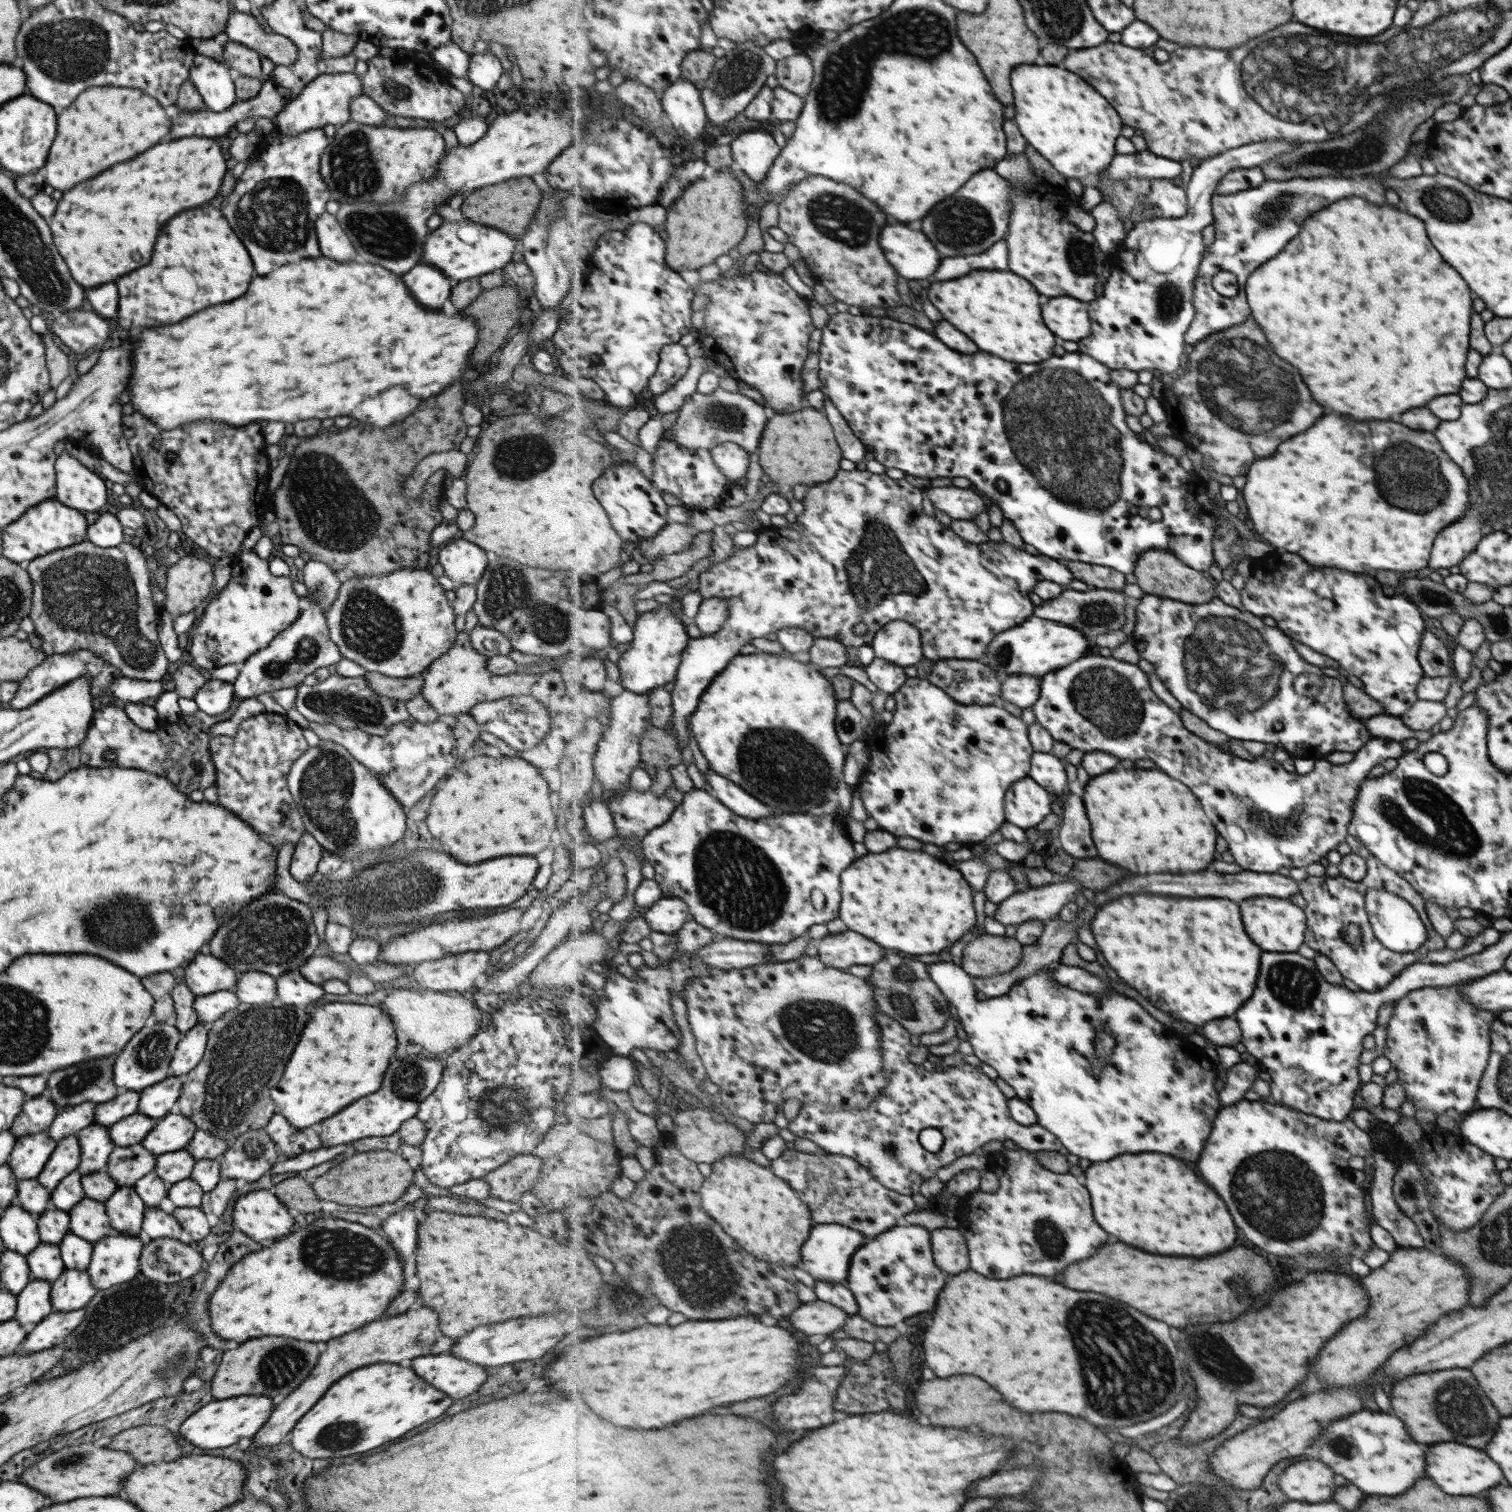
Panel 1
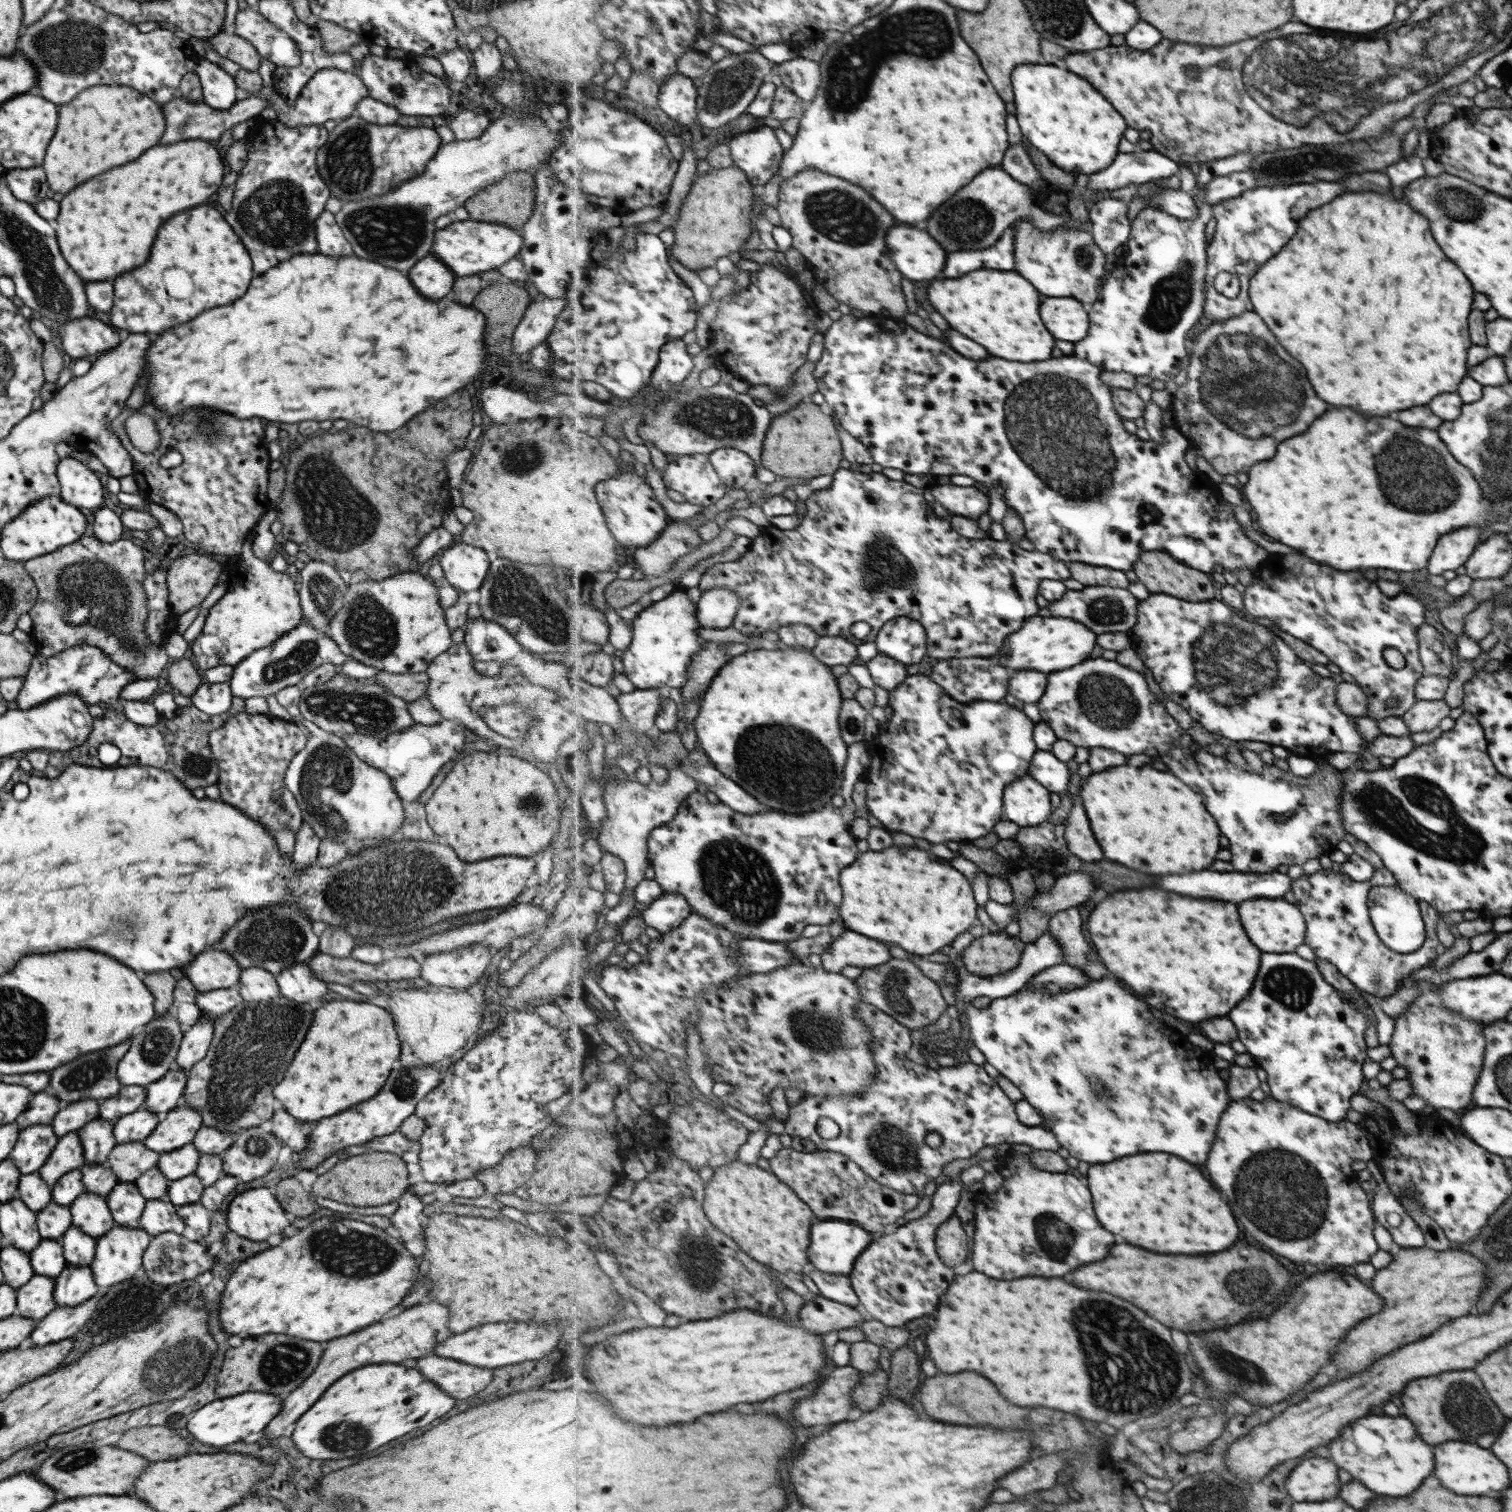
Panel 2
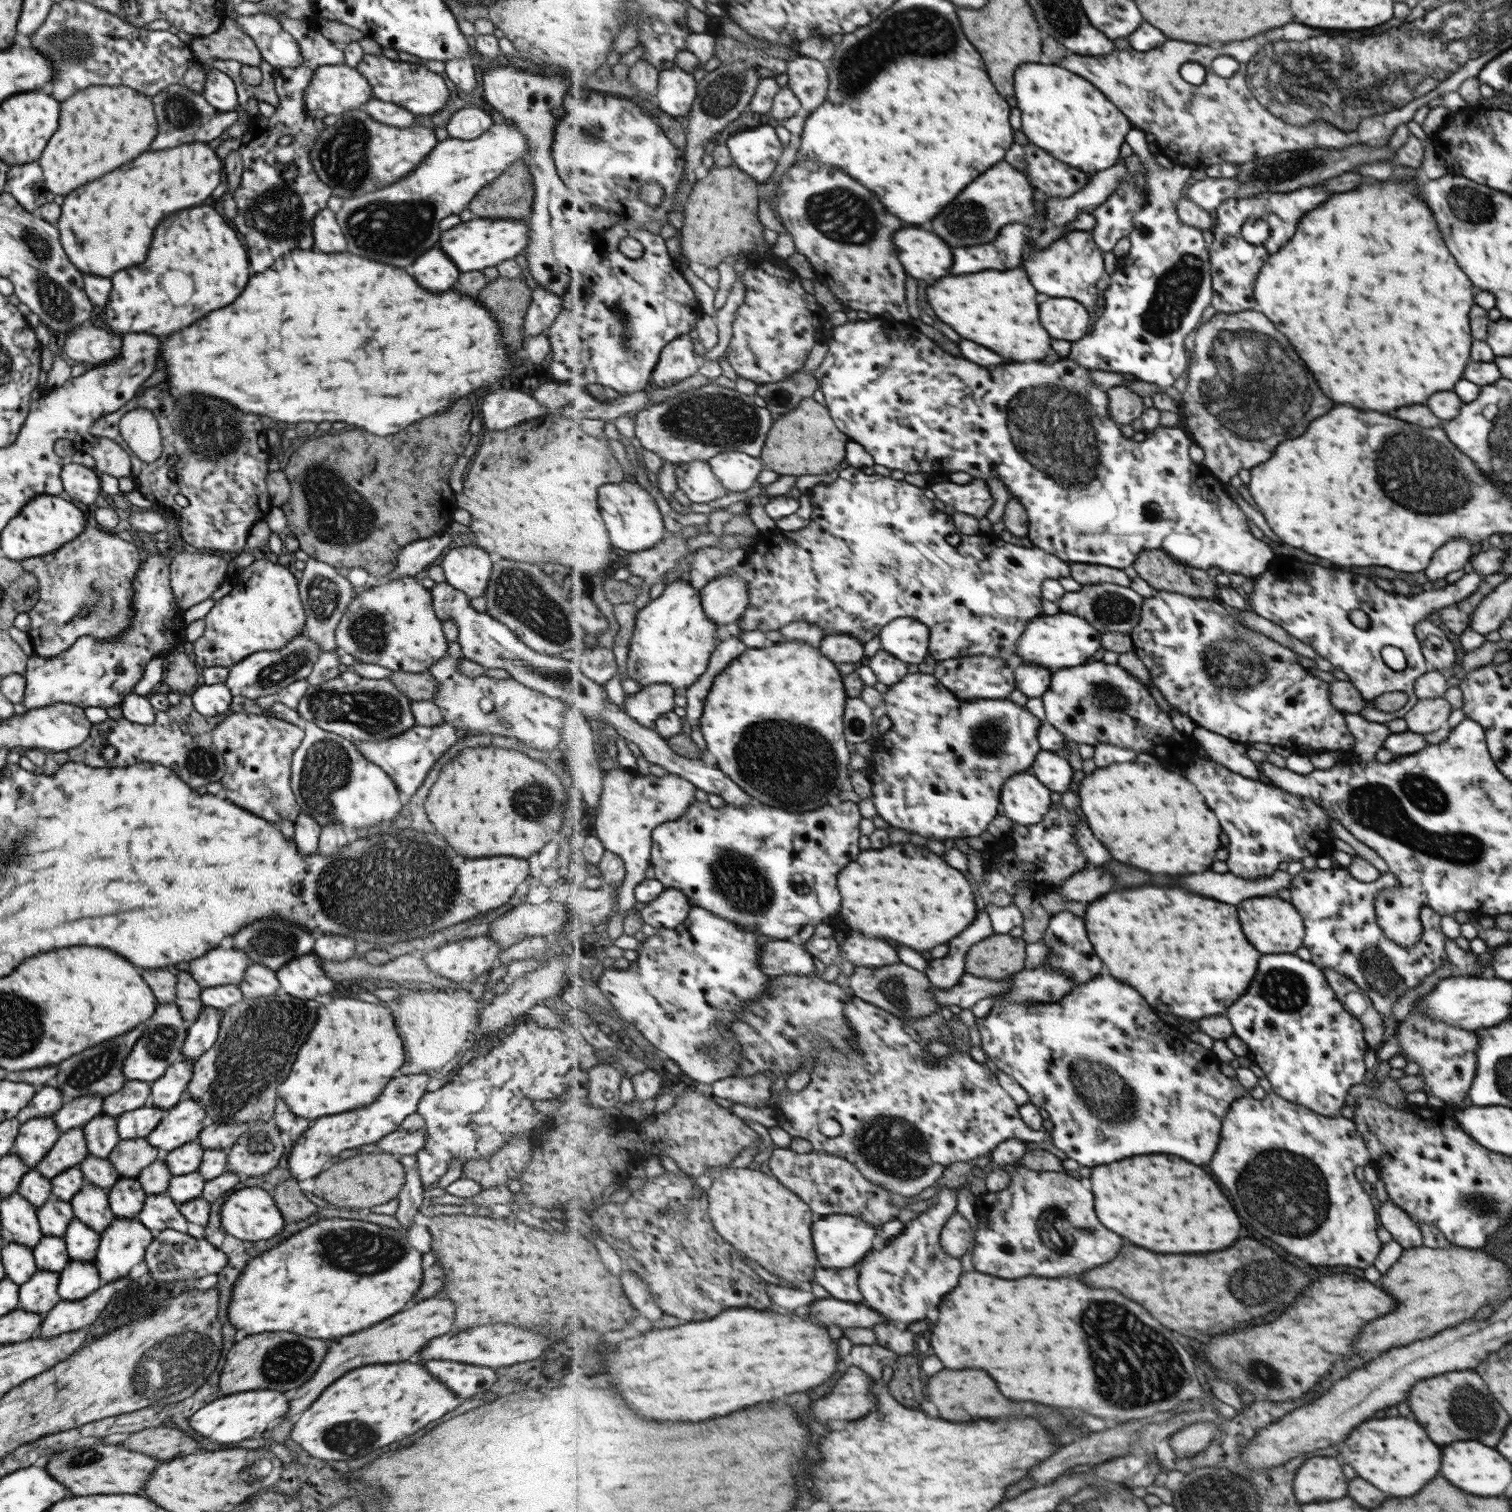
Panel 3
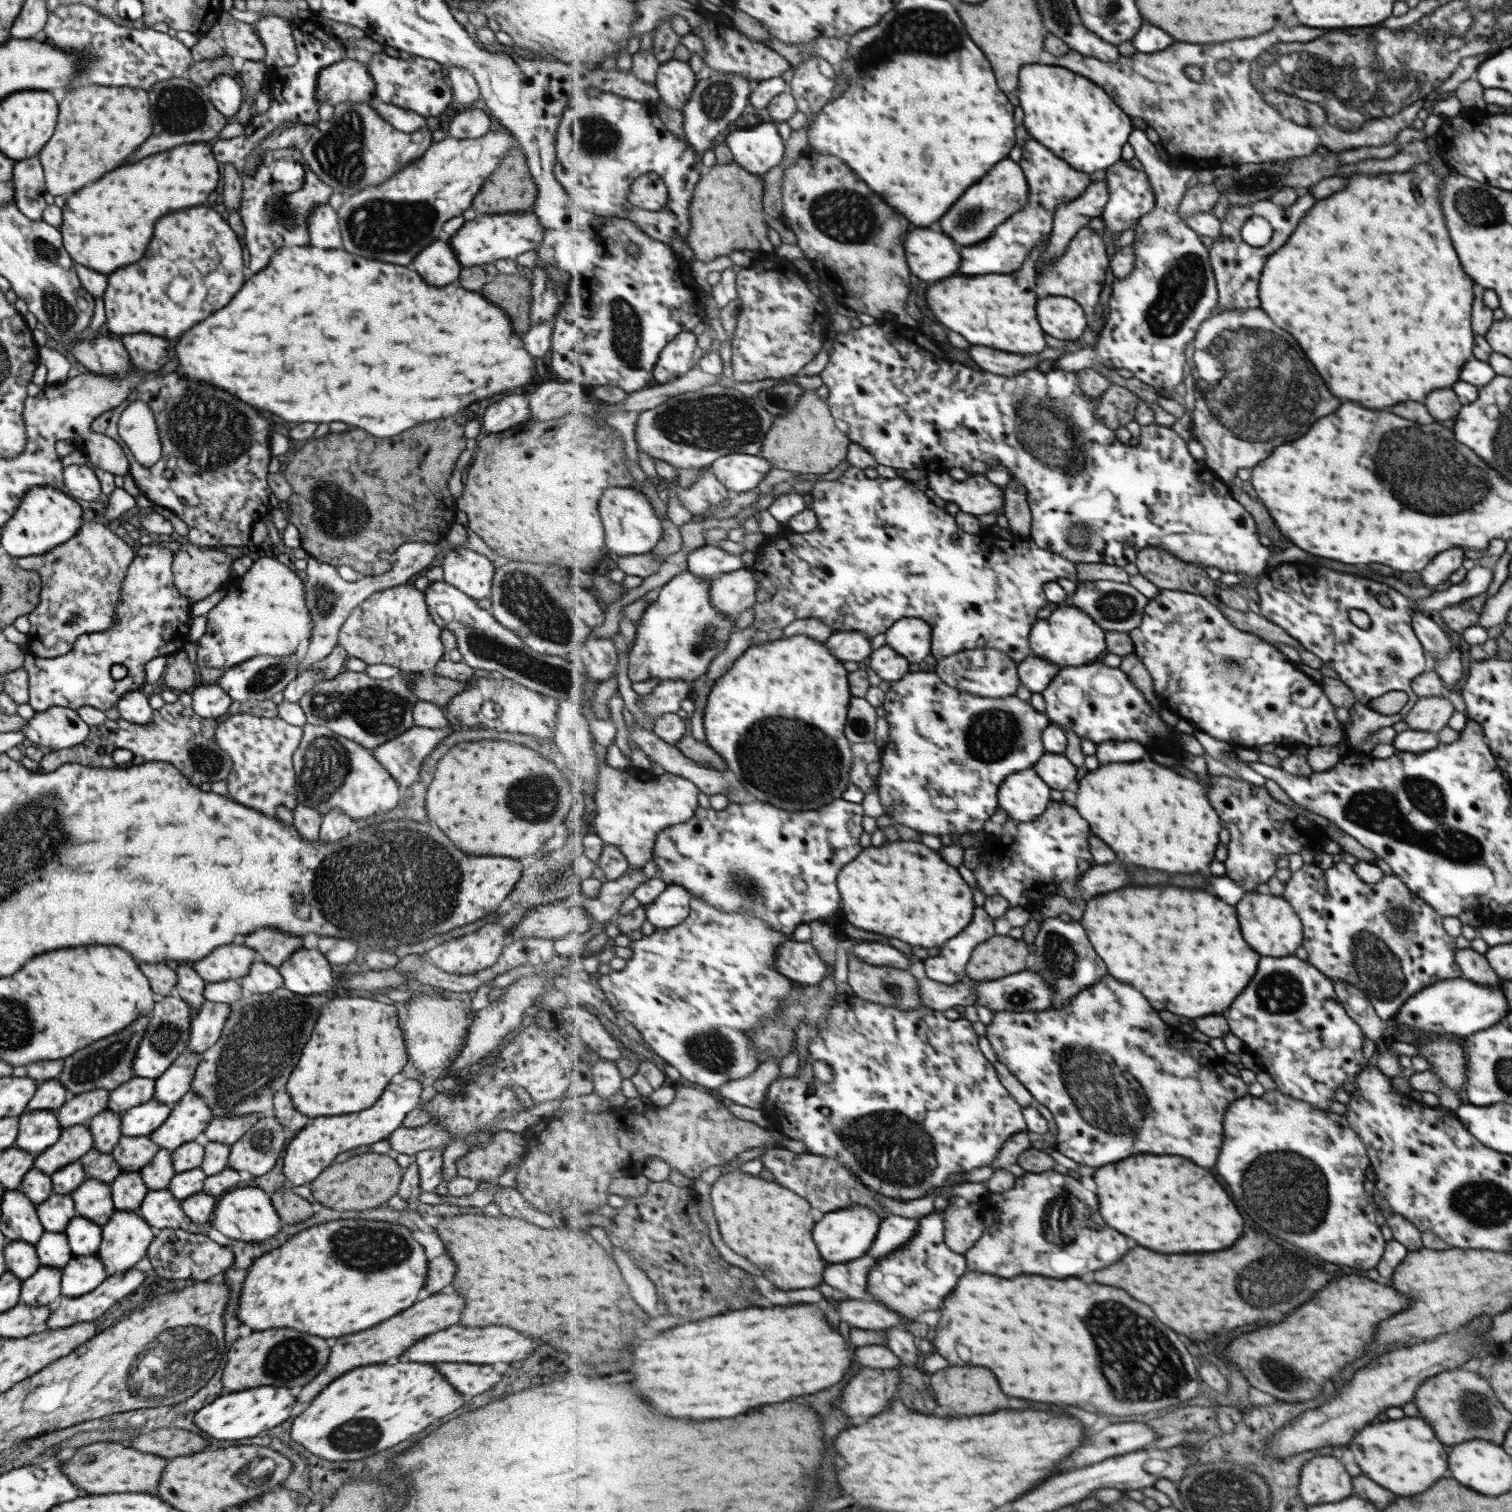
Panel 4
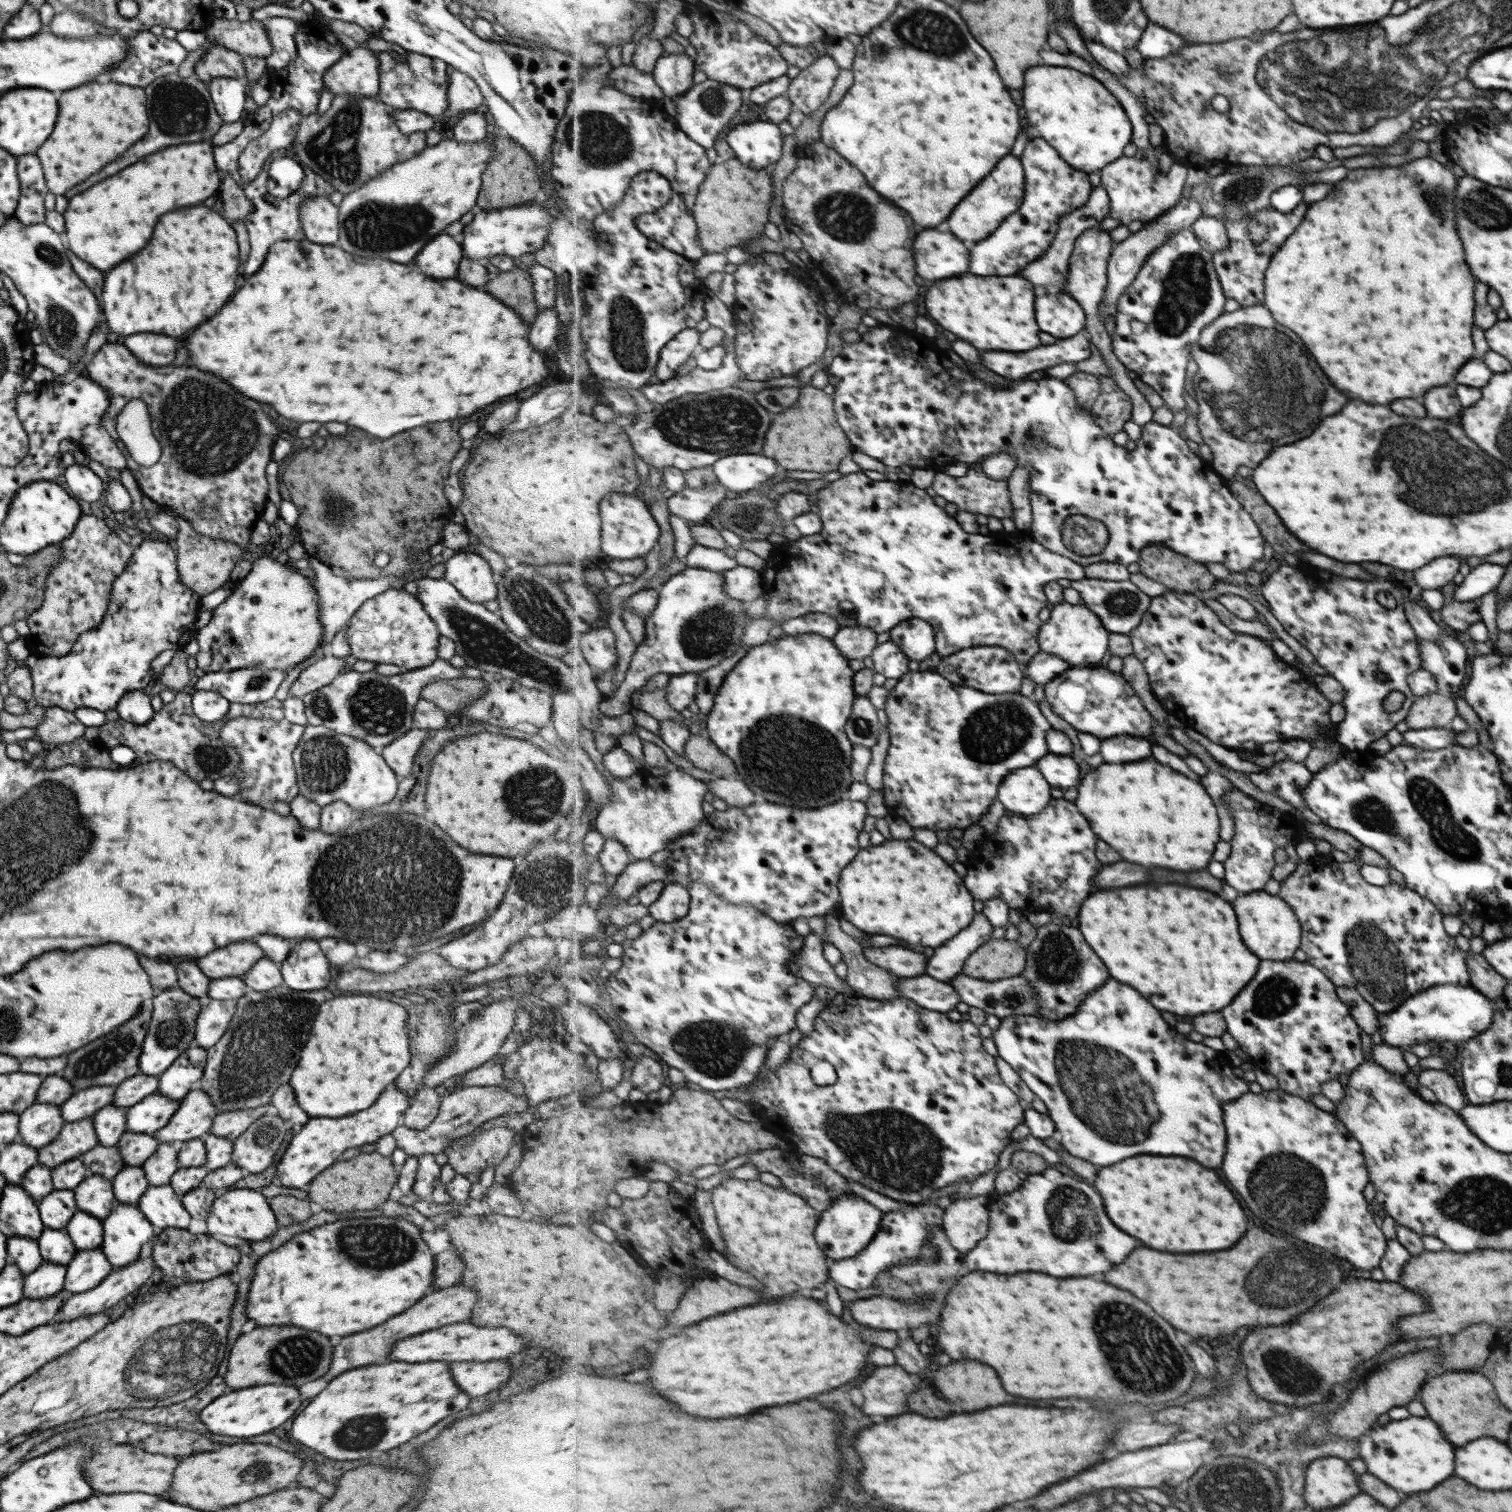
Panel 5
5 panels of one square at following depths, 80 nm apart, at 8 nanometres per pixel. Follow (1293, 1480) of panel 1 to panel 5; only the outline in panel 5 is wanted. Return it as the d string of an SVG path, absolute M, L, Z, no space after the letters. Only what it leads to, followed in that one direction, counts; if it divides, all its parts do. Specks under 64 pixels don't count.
M1328 1455L1307 1465L1303 1496L1315 1510L1345 1504L1359 1492L1355 1474L1347 1464L1346 1459Z

